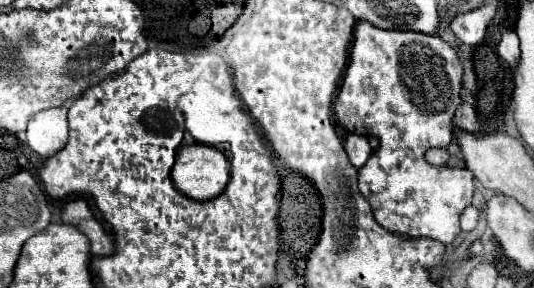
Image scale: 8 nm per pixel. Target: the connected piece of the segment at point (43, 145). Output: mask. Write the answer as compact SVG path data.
M49 108L31 118L27 144L43 158L49 158L67 144L67 134L67 108Z

